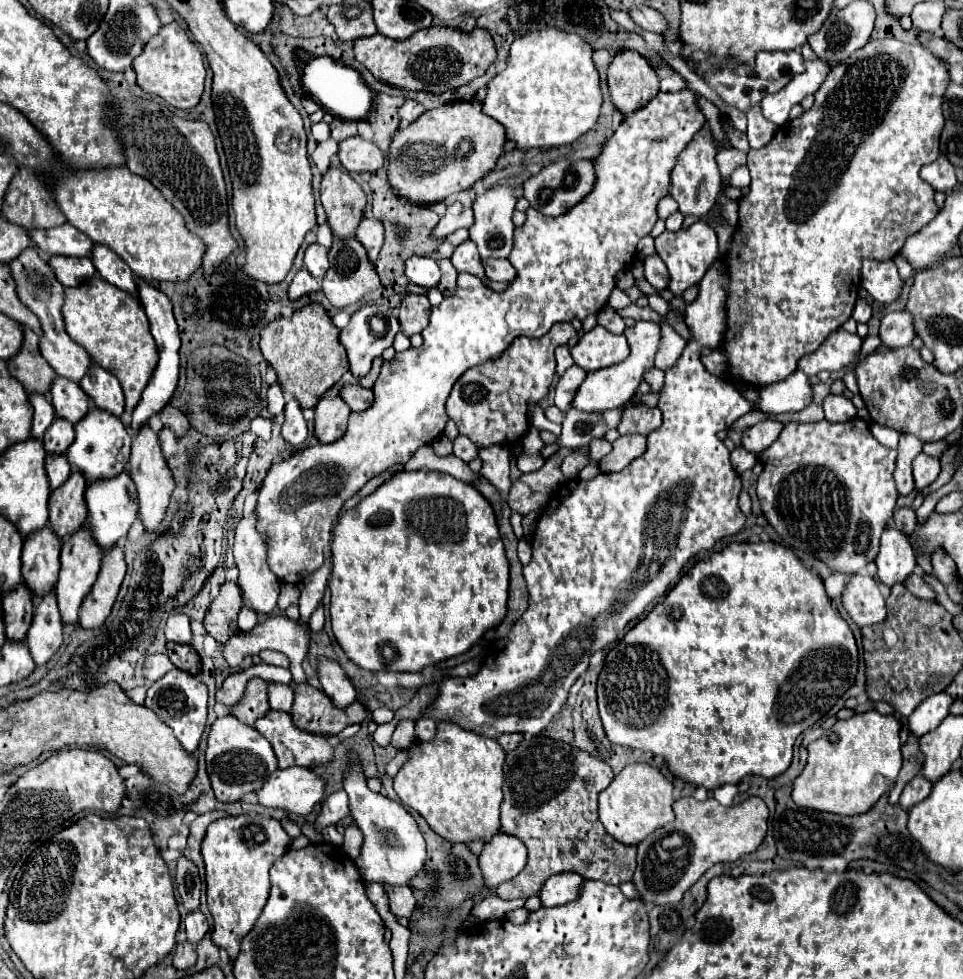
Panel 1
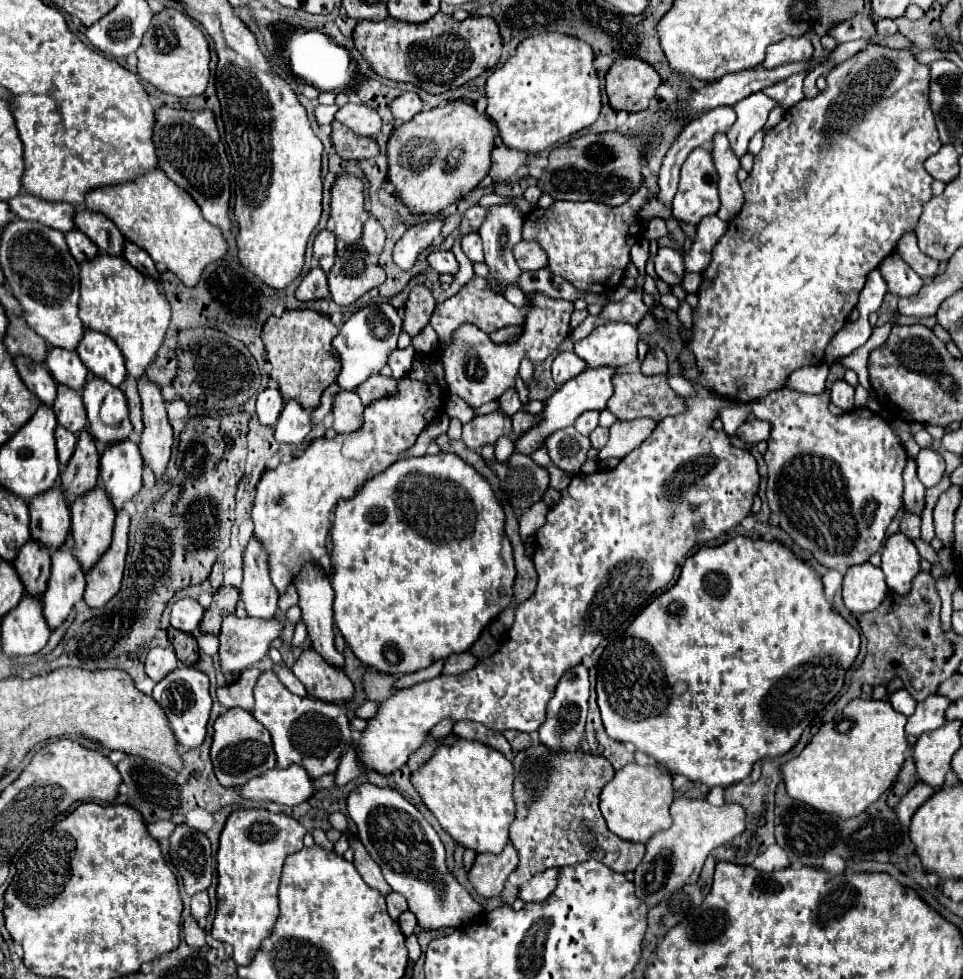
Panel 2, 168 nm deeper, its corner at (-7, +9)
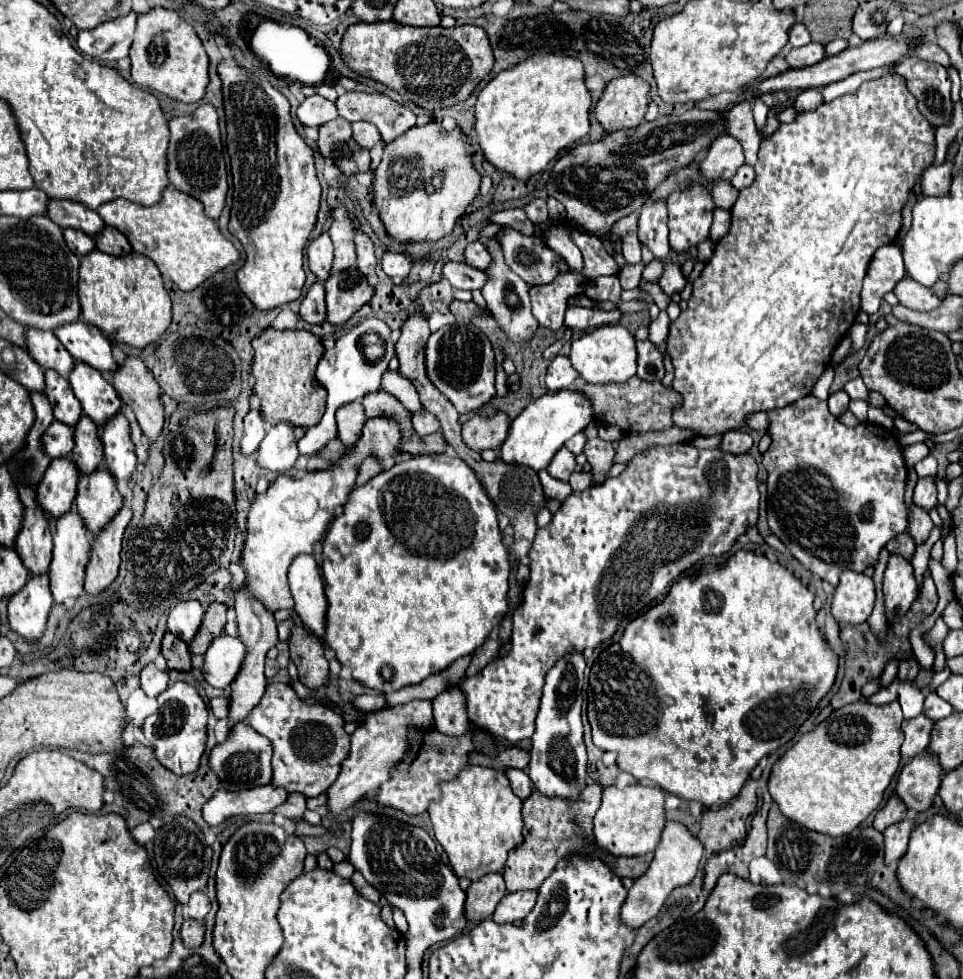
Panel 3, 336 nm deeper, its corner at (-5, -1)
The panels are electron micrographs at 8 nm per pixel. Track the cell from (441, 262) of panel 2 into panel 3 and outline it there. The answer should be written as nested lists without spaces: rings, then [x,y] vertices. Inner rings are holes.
[[[449,261],[443,265],[443,277],[449,279],[449,283],[457,289],[481,289],[483,283],[487,283],[487,273],[475,267],[469,267],[467,263],[455,263]]]

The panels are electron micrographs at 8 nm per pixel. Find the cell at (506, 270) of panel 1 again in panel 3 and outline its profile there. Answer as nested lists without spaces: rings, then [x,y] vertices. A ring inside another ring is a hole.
[[[503,227],[497,235],[505,263],[525,283],[545,285],[559,275],[559,263],[563,259],[561,255],[555,255],[541,237],[523,235],[511,227]]]

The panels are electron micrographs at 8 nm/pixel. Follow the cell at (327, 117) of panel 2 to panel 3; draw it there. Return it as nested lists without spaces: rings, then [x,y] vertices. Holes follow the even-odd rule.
[[[311,95],[307,97],[299,107],[297,107],[297,119],[303,125],[313,125],[319,127],[331,119],[337,117],[337,107],[333,101],[323,99],[321,95]]]

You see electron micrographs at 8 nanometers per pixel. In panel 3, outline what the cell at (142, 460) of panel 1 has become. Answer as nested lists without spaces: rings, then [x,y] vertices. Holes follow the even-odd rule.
[[[125,357],[123,365],[111,375],[123,405],[129,405],[149,441],[157,441],[163,429],[163,405],[159,399],[159,385],[153,373],[139,357]]]

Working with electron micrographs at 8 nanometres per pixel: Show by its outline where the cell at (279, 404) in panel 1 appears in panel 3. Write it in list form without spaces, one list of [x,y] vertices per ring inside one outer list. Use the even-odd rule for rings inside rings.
[[[251,409],[243,419],[243,437],[241,437],[241,455],[251,455],[257,451],[261,439],[265,437],[265,421],[257,409]]]

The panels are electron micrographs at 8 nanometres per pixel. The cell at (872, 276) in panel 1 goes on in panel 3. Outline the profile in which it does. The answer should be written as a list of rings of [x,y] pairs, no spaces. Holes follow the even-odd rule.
[[[909,277],[901,279],[901,283],[897,283],[893,293],[897,295],[901,305],[905,305],[913,311],[933,311],[941,305],[941,299],[931,289],[923,287],[921,283],[917,283]]]

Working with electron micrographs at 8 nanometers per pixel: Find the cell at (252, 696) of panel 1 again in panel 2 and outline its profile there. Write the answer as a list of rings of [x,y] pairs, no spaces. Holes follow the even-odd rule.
[[[249,667],[241,673],[239,681],[233,683],[233,685],[225,685],[225,687],[219,687],[217,689],[217,699],[221,705],[225,705],[227,709],[231,707],[241,707],[241,709],[247,709],[251,711],[253,709],[253,687],[259,679],[259,669],[255,667]]]

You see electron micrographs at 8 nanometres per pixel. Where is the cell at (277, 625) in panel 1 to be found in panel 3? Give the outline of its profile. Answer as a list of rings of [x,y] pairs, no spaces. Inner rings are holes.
[[[221,633],[205,653],[203,663],[205,681],[217,689],[227,689],[229,683],[235,679],[243,659],[245,645],[241,643],[241,639]]]

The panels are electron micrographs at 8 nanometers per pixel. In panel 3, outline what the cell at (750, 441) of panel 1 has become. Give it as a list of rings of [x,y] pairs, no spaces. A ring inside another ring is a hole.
[[[727,431],[723,435],[723,441],[721,441],[721,449],[727,451],[727,453],[733,453],[733,455],[741,455],[741,453],[747,453],[753,445],[753,439],[749,433],[745,431]]]

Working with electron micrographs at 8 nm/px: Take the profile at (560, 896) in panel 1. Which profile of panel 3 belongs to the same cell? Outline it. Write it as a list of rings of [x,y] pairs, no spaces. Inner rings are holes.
[[[515,891],[515,893],[507,893],[495,913],[493,913],[493,921],[499,923],[499,925],[505,925],[505,923],[515,923],[515,921],[521,921],[535,905],[535,899],[537,899],[537,891]]]

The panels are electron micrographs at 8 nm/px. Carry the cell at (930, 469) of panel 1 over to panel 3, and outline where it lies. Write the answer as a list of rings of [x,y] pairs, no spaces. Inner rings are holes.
[[[925,477],[917,481],[913,503],[925,511],[931,511],[937,505],[937,487],[933,477]]]

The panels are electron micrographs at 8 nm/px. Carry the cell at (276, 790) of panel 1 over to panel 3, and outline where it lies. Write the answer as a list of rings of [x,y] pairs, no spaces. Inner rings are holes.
[[[265,785],[245,791],[215,791],[213,799],[203,805],[203,819],[209,825],[221,825],[225,819],[235,815],[257,815],[269,813],[273,807],[281,805],[287,799],[287,791],[281,787]]]

